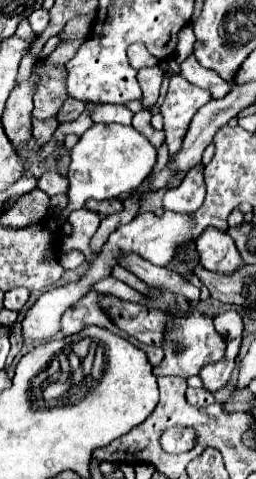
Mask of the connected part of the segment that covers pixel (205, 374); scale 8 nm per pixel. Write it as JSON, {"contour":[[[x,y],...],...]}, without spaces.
{"contour":[[[228,341],[228,347],[226,347],[226,355],[224,355],[224,361],[216,361],[216,365],[206,365],[202,371],[200,371],[200,377],[204,381],[204,387],[214,393],[218,391],[220,387],[224,387],[230,379],[230,373],[234,371],[234,359],[238,355],[238,349],[240,349],[240,341]]]}

